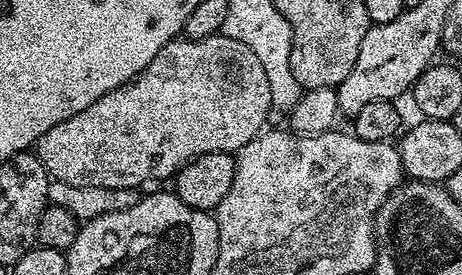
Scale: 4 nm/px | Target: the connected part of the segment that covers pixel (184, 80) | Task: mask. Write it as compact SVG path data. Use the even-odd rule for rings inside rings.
M223 35L208 36L198 40L186 40L178 38L169 41L155 58L137 75L136 80L129 80L123 86L111 90L111 94L103 94L99 102L91 102L87 110L59 122L59 126L51 126L47 134L38 140L35 145L35 154L40 158L42 166L49 172L54 180L71 182L71 186L111 186L112 188L135 188L140 189L144 180L149 180L152 176L168 181L176 176L178 170L185 165L186 160L194 160L197 156L211 154L212 152L227 152L236 154L244 144L251 142L266 127L265 119L270 119L271 113L271 86L267 83L267 74L263 74L263 66L259 63L259 57L255 50L243 42L235 42L235 38L227 38Z

